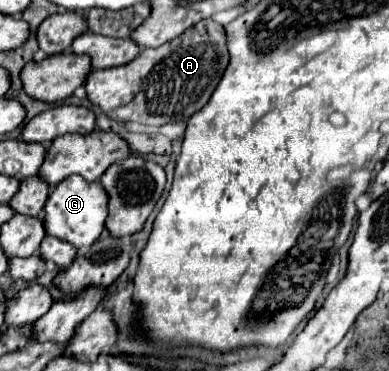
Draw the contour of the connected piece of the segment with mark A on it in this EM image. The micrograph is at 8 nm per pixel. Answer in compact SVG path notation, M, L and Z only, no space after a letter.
M206 18L160 48L144 48L136 60L124 66L90 72L84 82L86 96L112 120L130 120L158 128L184 116L190 118L200 110L218 86L228 62L224 26Z

